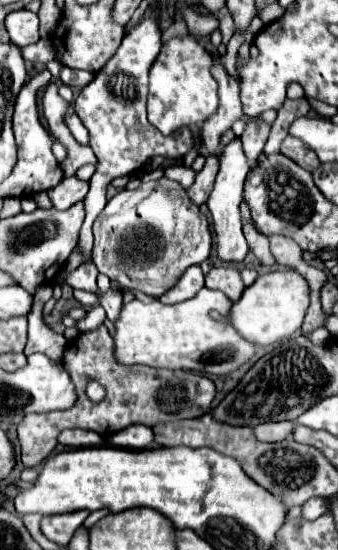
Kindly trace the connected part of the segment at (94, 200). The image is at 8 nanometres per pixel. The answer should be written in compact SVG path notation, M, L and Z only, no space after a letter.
M149 16L139 26L135 26L121 42L115 56L95 74L95 78L81 90L75 100L75 112L89 130L91 150L97 156L97 172L89 180L91 188L85 196L85 222L79 234L79 250L85 262L91 260L93 234L91 226L95 218L107 204L105 192L113 178L135 174L141 170L153 156L167 156L171 160L181 160L193 148L193 136L189 128L181 128L171 136L163 136L153 124L147 120L147 94L149 94L149 68L153 60L161 52L161 32L157 28L157 20Z

